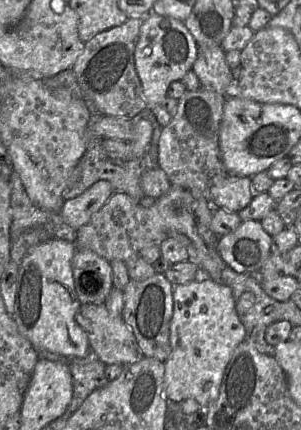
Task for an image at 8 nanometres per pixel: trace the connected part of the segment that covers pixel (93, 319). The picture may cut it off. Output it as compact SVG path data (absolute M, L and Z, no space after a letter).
M81 304L76 322L86 332L91 350L106 365L139 362L144 355L122 317L112 316L105 304Z

